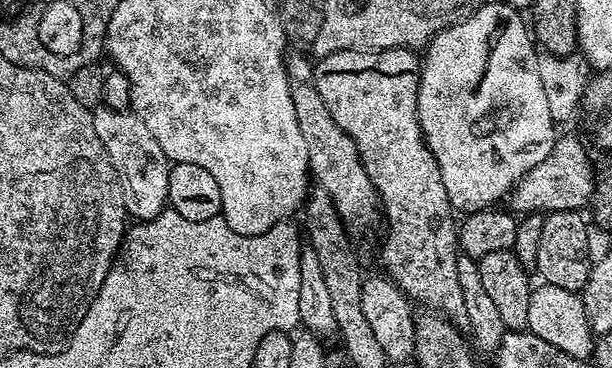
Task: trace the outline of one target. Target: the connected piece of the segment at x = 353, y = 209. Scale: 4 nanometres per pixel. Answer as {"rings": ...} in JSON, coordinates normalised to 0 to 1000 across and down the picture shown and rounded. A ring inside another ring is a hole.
{"rings":[[[495,147],[475,149],[467,155],[469,209],[475,226],[479,299],[485,307],[485,342],[492,342],[492,364],[498,364],[498,397],[505,405],[508,476],[513,497],[528,511],[538,527],[538,538],[544,538],[544,560],[560,598],[560,617],[575,644],[585,647],[585,641],[596,639],[618,598],[621,606],[619,522],[609,505],[609,495],[590,440],[583,397],[551,342],[551,332],[544,332],[544,315],[538,310],[538,299],[531,299],[531,277],[525,277],[525,255],[518,255],[510,166]]]}

